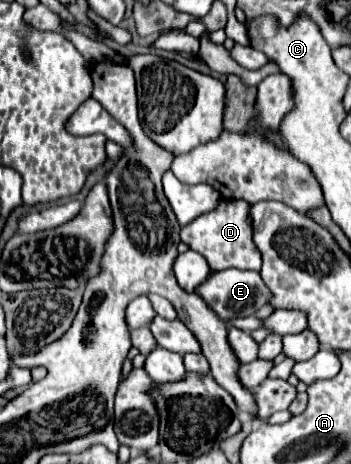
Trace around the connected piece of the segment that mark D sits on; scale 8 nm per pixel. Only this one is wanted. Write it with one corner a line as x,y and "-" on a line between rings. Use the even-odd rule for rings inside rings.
228,200
220,202
220,206
208,214
198,216
190,224
186,224
180,232
182,242
190,246
190,250
200,252
210,268
226,270
226,268
240,268
240,270
260,270
262,256
260,250
254,246
252,240
252,218
250,218
250,204
244,200

